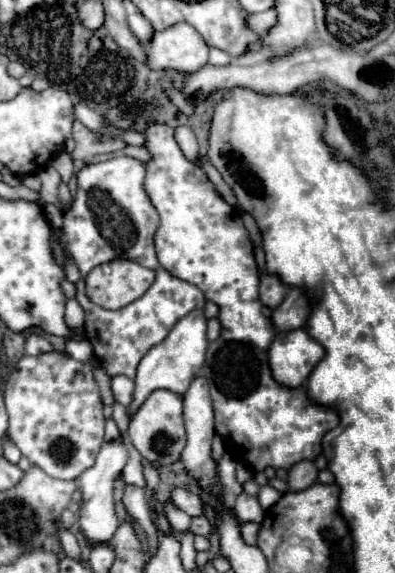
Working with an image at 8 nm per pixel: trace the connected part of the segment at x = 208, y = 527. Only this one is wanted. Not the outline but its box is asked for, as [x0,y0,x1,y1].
[191,517,213,535]

